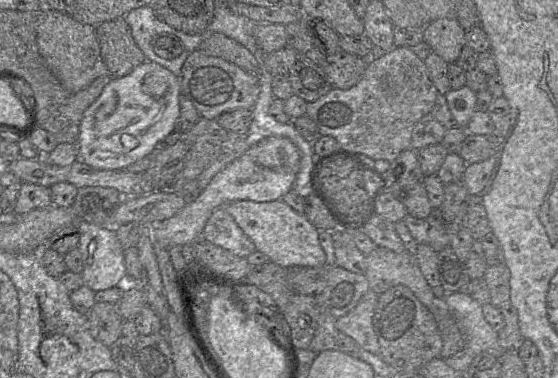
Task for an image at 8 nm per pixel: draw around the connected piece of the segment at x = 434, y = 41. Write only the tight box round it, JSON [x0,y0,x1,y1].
[423,18,466,64]

